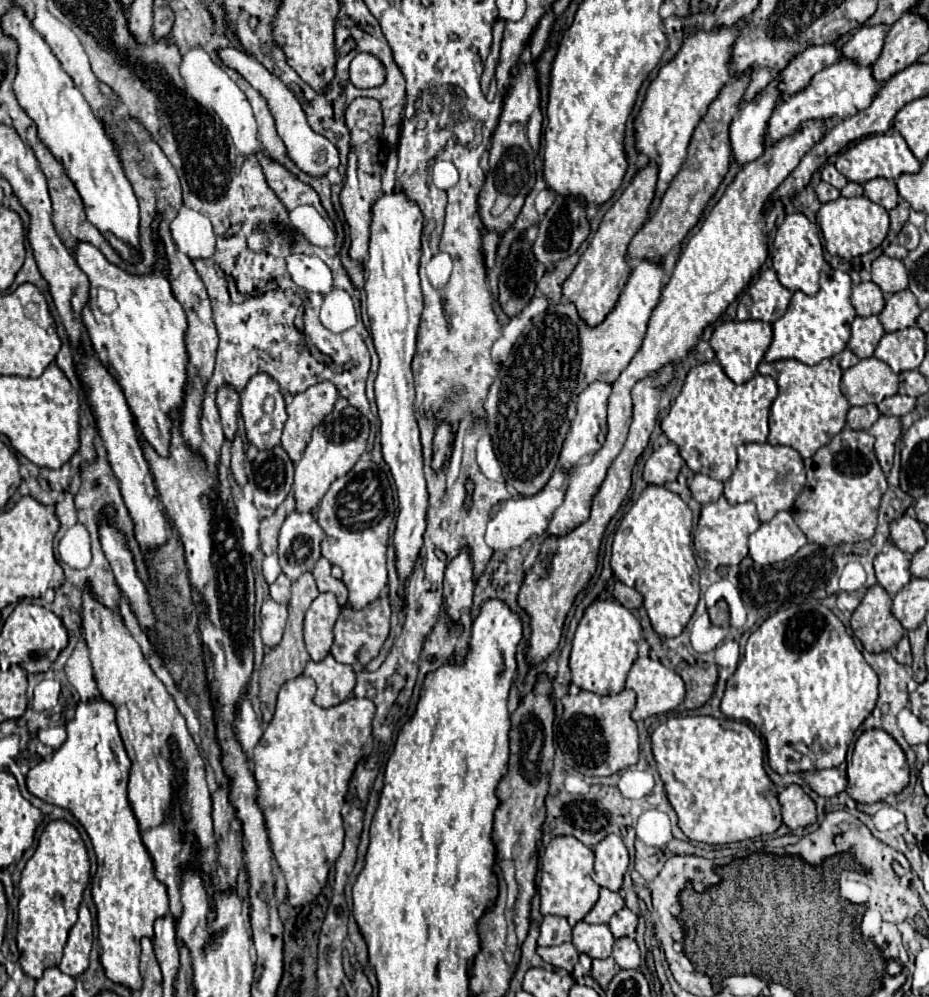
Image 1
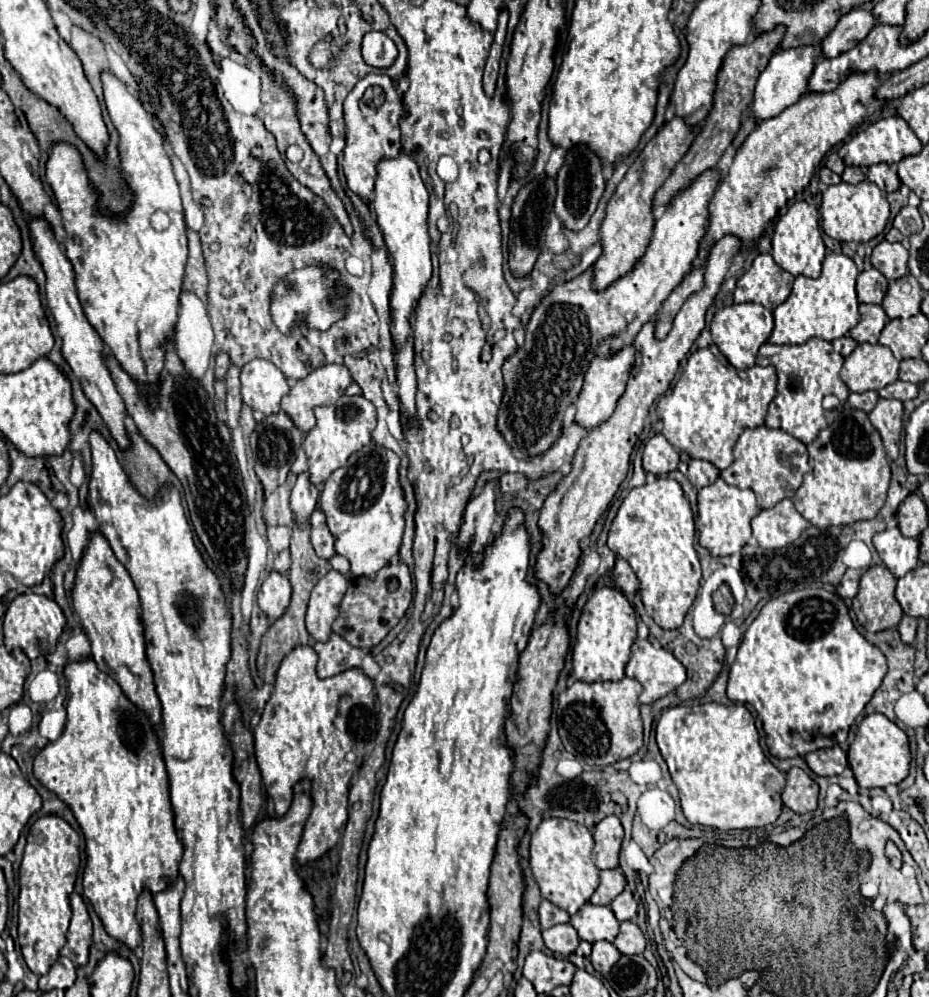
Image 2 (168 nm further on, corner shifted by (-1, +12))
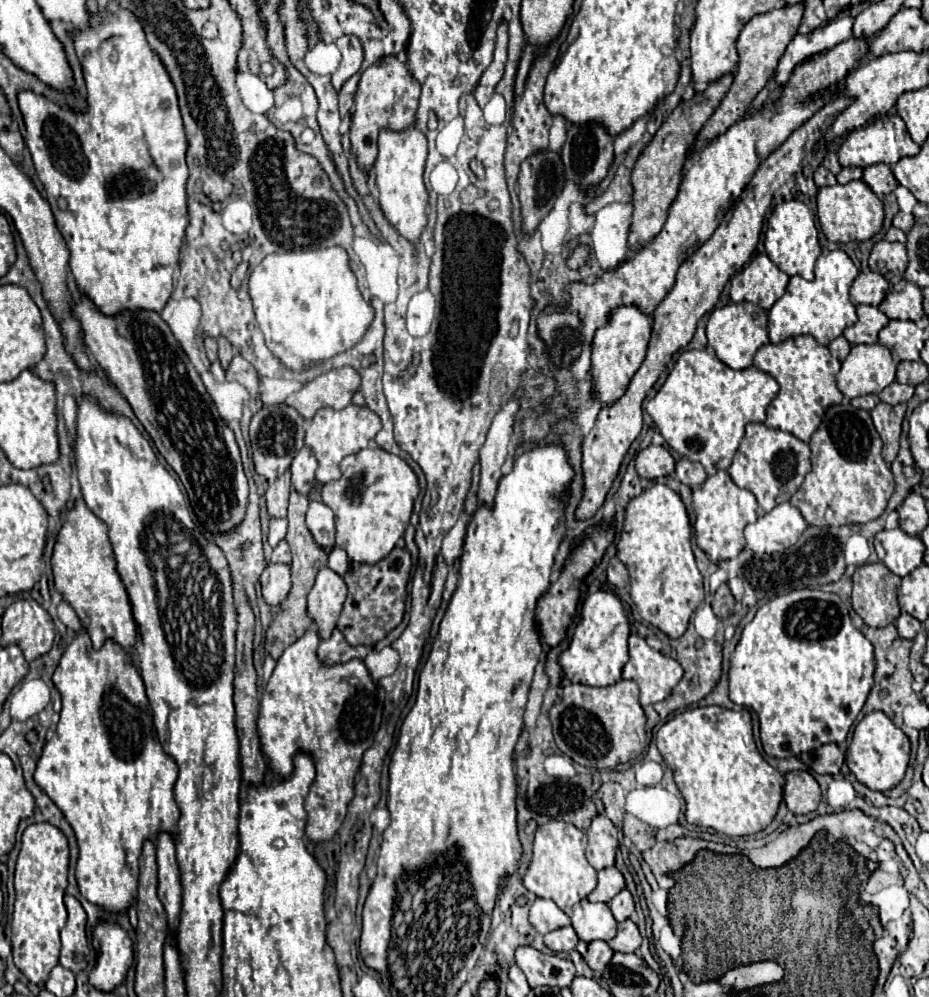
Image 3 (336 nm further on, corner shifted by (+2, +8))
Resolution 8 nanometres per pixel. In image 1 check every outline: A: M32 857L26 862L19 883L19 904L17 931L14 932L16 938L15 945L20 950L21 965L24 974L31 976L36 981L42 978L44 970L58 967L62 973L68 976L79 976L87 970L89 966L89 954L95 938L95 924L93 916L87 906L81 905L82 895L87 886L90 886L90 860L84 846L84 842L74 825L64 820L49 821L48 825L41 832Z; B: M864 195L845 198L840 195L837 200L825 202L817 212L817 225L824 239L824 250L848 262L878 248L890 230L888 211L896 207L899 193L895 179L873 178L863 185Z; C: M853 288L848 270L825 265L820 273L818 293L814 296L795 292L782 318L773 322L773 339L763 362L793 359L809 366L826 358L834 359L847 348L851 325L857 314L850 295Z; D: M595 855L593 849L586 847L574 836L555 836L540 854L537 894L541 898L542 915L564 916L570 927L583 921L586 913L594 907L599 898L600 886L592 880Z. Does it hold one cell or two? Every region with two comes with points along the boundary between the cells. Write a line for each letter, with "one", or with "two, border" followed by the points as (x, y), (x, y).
A: two, border (80, 904), (77, 907), (77, 917), (68, 931), (58, 966)
B: two, border (863, 195), (879, 203), (887, 211)
C: one
D: one

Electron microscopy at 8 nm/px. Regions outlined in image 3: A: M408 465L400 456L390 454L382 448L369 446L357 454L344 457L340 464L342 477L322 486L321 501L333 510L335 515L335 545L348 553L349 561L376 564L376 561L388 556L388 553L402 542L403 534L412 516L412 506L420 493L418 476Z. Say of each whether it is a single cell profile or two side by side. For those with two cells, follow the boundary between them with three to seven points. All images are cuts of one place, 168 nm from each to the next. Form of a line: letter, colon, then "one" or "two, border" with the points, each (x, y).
A: one

